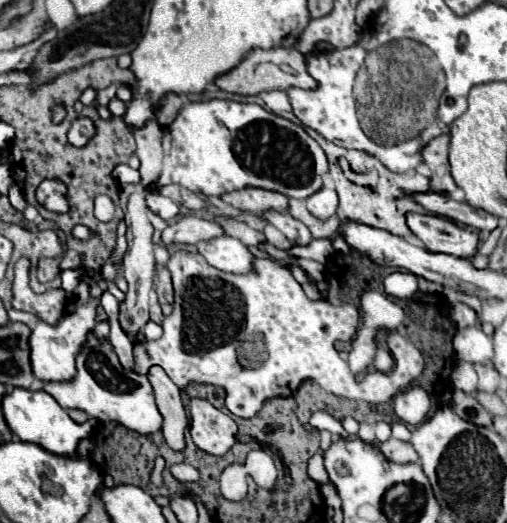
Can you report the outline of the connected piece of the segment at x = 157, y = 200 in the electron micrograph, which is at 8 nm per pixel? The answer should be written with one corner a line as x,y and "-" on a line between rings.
148,194
146,196
146,206
160,218
164,220
172,220
180,214
180,206
176,202
172,202
170,198
162,196
162,194

